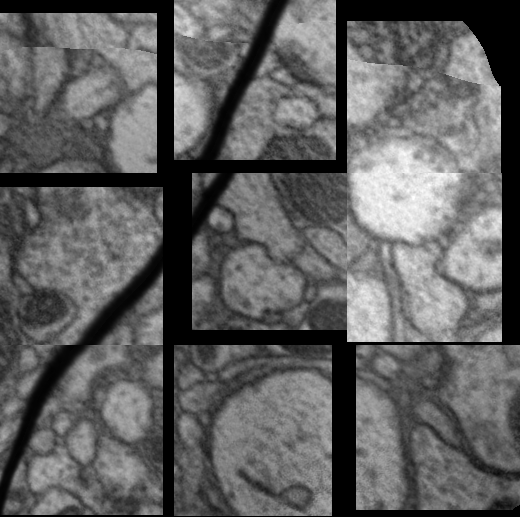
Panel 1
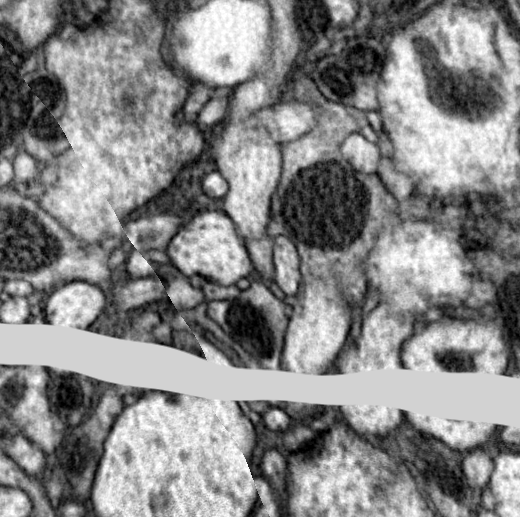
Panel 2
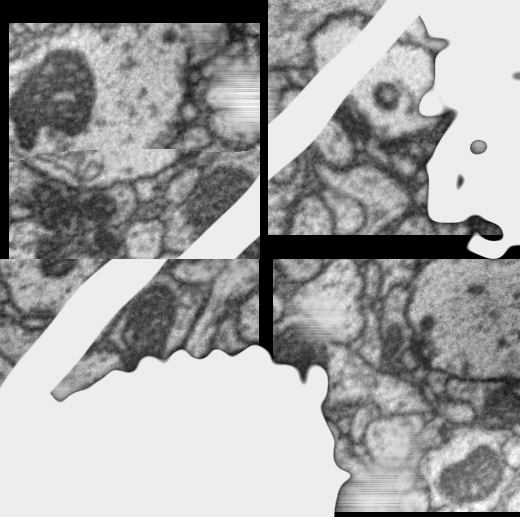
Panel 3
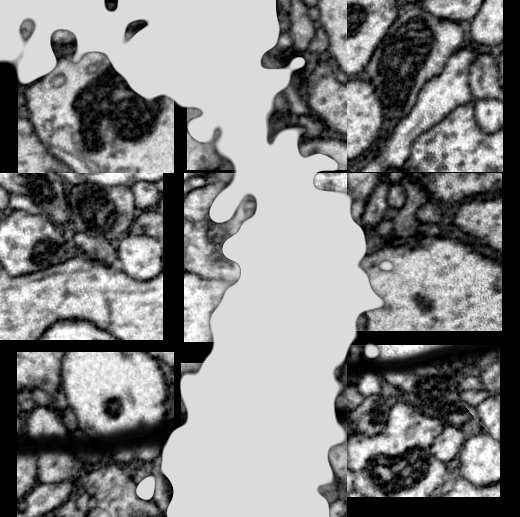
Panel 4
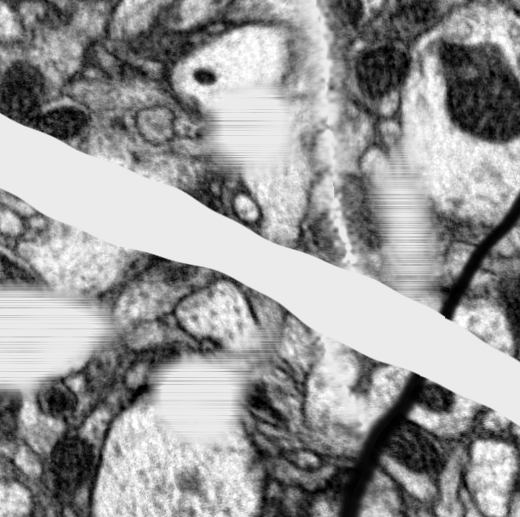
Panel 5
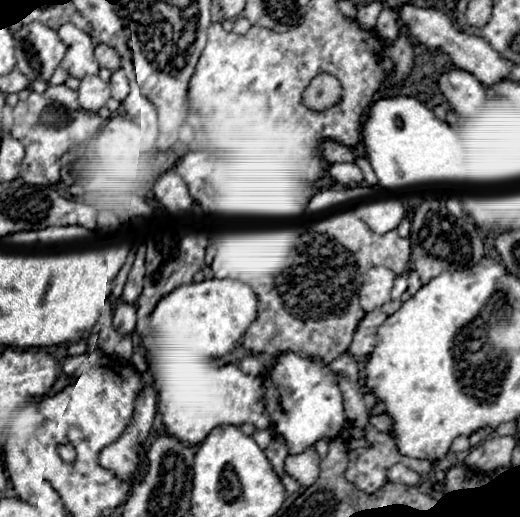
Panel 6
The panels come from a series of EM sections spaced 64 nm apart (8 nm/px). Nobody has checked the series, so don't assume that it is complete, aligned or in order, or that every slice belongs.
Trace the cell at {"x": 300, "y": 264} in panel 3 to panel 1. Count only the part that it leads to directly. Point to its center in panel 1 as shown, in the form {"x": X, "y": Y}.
{"x": 315, "y": 266}

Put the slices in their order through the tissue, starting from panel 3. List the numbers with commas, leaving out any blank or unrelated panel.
3, 4, 5, 6, 2, 1

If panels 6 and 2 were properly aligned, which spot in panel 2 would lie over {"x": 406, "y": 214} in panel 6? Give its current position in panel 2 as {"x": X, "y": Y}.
{"x": 313, "y": 95}

